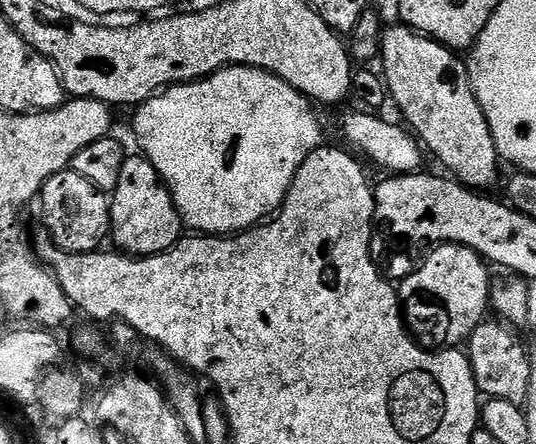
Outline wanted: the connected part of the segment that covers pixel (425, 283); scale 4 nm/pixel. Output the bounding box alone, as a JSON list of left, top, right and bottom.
[398,244,493,346]

